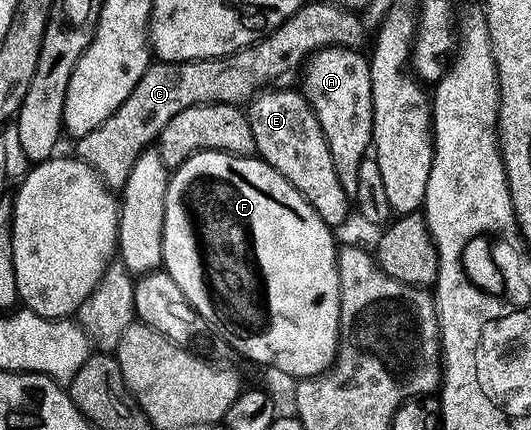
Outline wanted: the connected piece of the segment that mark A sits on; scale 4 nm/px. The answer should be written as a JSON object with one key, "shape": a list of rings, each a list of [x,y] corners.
{"shape":[[[338,45],[318,49],[305,62],[305,72],[302,74],[303,86],[301,86],[303,96],[317,115],[317,123],[321,123],[321,131],[333,155],[333,167],[337,167],[337,179],[341,179],[341,187],[345,187],[345,195],[352,199],[357,195],[357,170],[360,169],[363,158],[368,156],[373,145],[371,63],[359,52],[358,48]]]}

